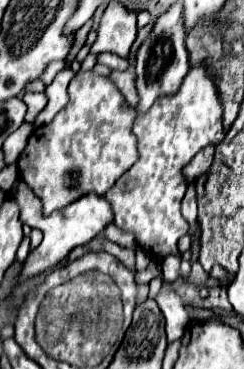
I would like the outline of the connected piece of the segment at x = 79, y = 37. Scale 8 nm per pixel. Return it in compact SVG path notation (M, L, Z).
M89 21L89 23L85 23L85 25L83 25L83 27L81 27L81 29L79 29L79 31L77 32L76 37L75 37L75 42L65 59L66 63L68 61L72 61L75 59L77 53L85 44L85 41L87 38L87 33L89 33L89 29L91 29L91 21Z

